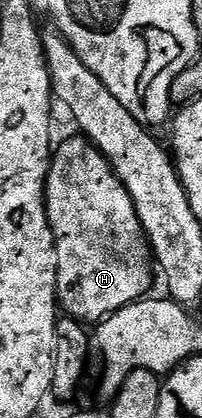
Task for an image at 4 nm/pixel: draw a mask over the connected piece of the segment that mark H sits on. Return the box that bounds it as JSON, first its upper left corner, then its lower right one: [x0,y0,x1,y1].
[44,135,154,323]

